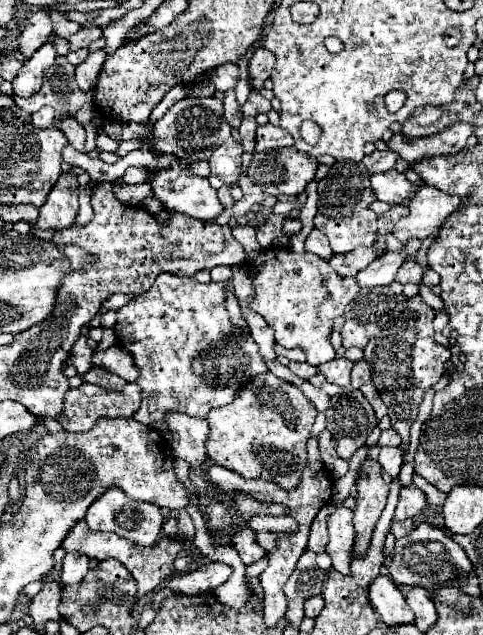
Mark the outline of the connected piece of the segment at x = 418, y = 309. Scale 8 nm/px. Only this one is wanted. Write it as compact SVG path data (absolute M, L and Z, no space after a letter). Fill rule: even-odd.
M420 296L406 298L398 304L396 312L392 312L390 322L380 330L380 334L364 348L364 360L370 364L374 386L388 406L392 428L402 436L402 448L408 446L408 430L418 416L418 408L426 390L440 380L444 362L450 358L448 348L434 340L432 320L434 310Z

